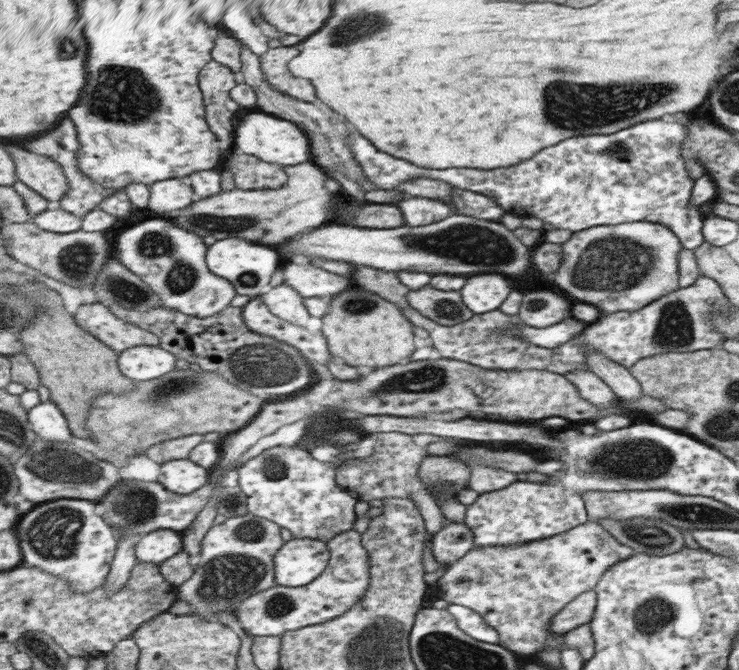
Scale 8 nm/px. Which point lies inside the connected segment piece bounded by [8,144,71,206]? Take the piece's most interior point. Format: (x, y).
(44, 174)

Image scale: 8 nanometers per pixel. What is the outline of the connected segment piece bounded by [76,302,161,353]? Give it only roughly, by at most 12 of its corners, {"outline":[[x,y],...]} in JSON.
{"outline":[[106,303],[82,305],[82,328],[120,353],[161,344]]}

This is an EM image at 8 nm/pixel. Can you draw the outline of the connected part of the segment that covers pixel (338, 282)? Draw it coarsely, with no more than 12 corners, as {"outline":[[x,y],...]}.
{"outline":[[299,260],[284,283],[303,298],[336,296],[350,286],[337,273]]}

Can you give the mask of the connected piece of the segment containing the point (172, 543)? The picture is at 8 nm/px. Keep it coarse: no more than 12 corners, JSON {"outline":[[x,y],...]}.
{"outline":[[160,529],[142,536],[142,562],[162,565],[185,550],[184,533]]}

